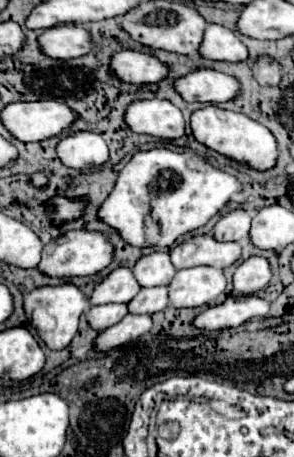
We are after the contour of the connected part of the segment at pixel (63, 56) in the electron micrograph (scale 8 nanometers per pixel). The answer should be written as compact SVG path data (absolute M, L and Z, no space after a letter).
M73 24L45 30L37 38L37 44L45 56L55 60L71 60L91 50L89 34L85 32L85 28L73 26Z

